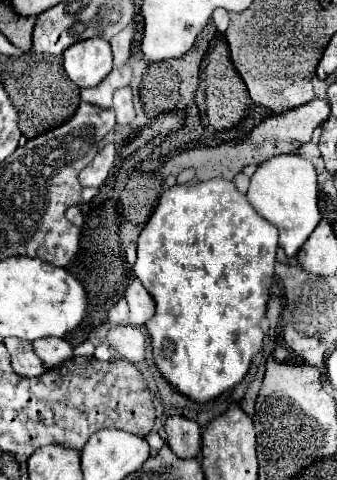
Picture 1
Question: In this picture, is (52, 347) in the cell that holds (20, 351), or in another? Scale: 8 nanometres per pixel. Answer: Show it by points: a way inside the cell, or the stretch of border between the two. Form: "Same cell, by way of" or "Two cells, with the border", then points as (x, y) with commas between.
Two cells, with the border (32, 343), (33, 352), (40, 359), (42, 359), (43, 364), (46, 366), (46, 369)

